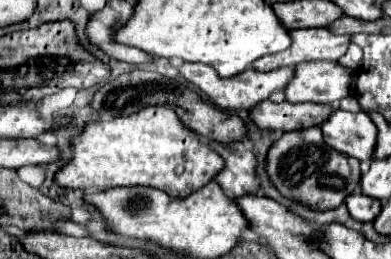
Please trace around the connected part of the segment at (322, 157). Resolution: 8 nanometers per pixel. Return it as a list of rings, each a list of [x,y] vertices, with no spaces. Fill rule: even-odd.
[[[319,126],[285,132],[269,150],[267,174],[283,196],[303,202],[313,210],[333,210],[341,206],[341,202],[353,194],[355,186],[361,182],[359,162],[325,144]]]

